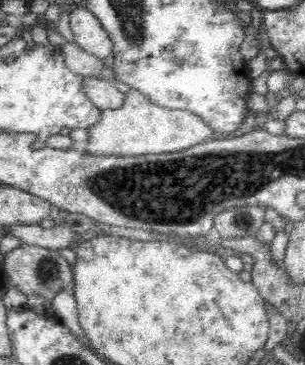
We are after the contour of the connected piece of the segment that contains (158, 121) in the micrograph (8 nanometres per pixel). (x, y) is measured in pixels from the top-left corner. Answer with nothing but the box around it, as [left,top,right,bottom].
[87,89,213,157]

